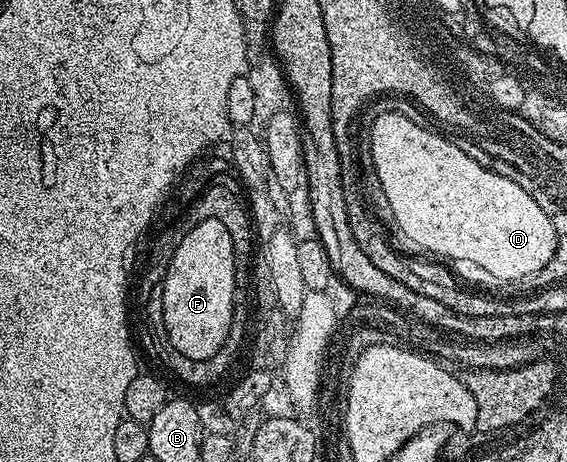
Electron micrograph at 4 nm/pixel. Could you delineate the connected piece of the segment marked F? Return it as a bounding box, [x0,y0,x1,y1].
[164,220,232,358]

